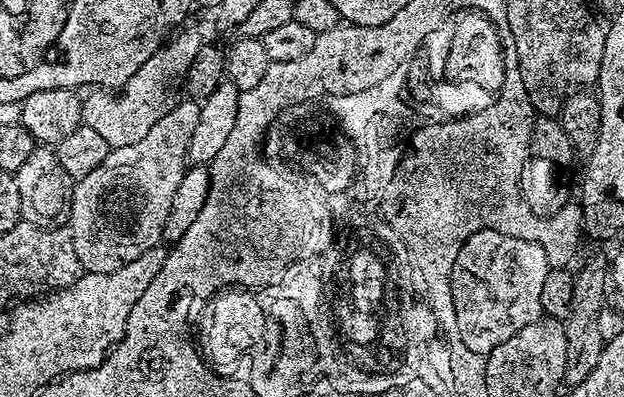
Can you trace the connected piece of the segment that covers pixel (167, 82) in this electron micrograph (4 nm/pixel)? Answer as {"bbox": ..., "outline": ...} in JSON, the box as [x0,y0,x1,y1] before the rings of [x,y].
{"bbox":[81,31,199,148],"outline":[[[185,31],[182,35],[174,34],[150,59],[139,65],[139,73],[131,77],[129,84],[120,88],[119,93],[110,93],[105,89],[94,90],[94,95],[85,95],[81,104],[84,126],[95,129],[109,148],[135,145],[135,141],[143,138],[143,133],[159,121],[163,109],[173,106],[175,96],[173,90],[182,86],[183,73],[195,61],[199,50],[197,35],[193,31]]]}

